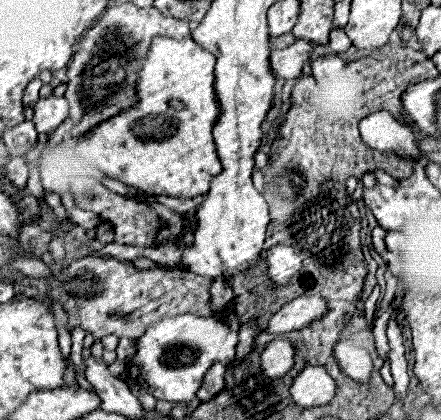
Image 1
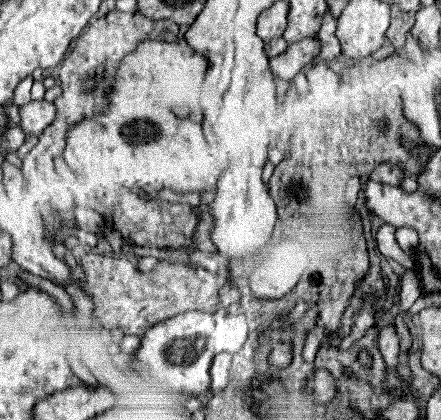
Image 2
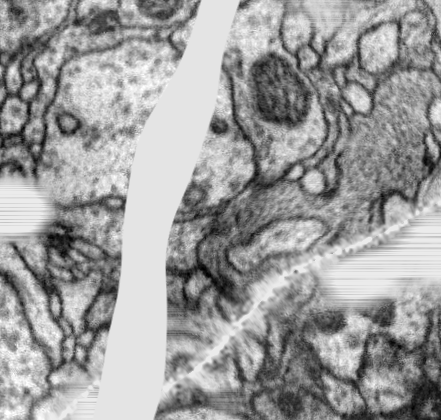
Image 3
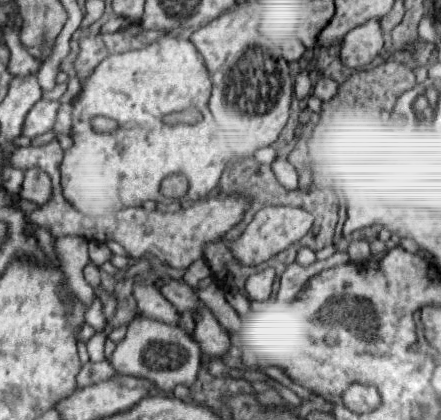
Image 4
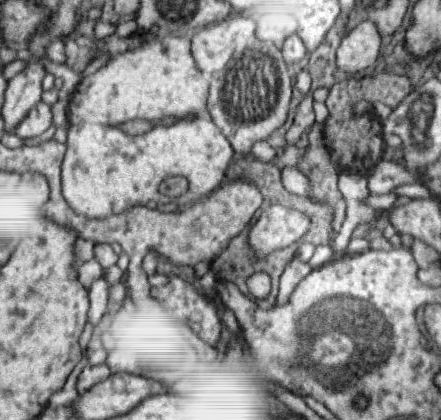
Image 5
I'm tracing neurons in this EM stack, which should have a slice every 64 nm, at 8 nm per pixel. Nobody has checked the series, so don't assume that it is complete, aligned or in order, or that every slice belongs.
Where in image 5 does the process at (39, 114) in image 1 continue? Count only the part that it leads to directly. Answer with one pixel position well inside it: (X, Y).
(34, 125)

